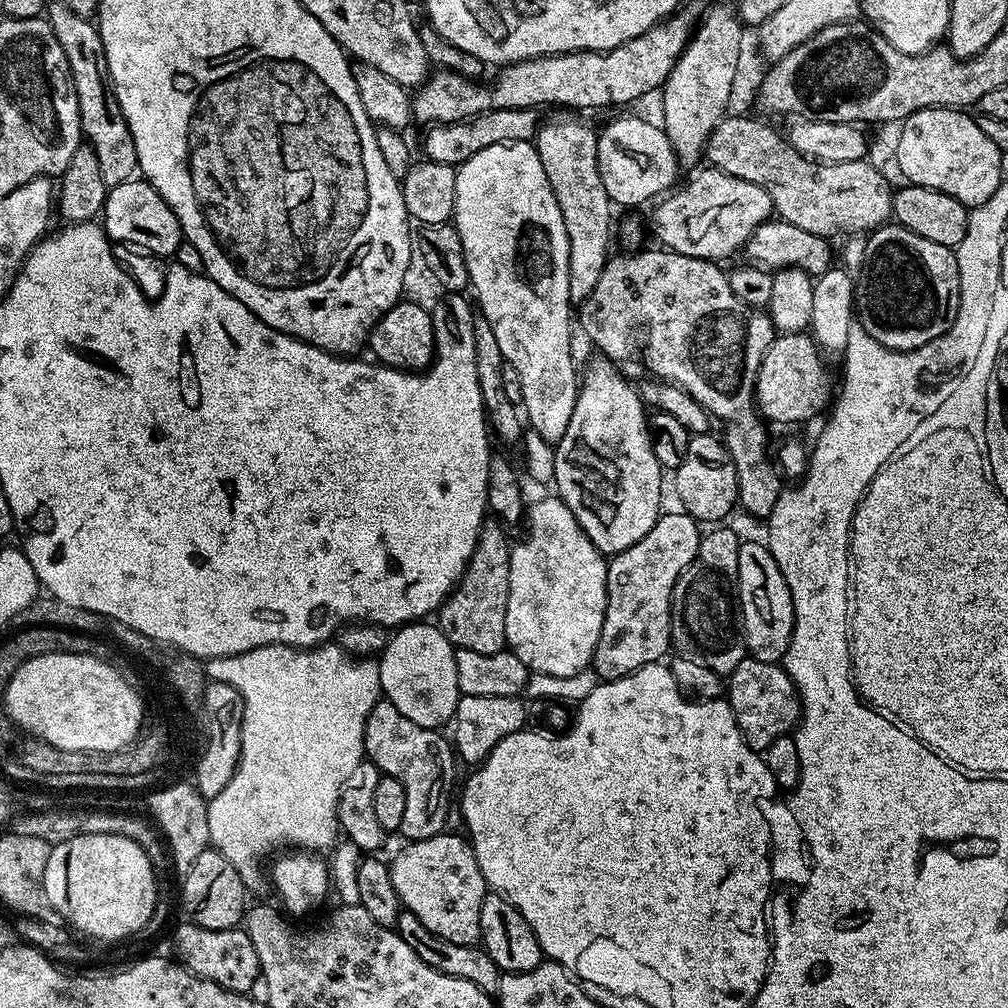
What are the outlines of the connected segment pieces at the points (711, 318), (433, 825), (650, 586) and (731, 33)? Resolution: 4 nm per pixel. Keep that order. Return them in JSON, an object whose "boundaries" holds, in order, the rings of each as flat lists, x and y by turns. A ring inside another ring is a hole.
{"boundaries":[[[632,250,629,251,627,254,620,254,624,256,616,256,616,254,609,255,608,261,606,262,606,266,602,270,602,274,598,277,598,282,594,285,594,290,590,290,590,294,584,301,582,301,578,305,578,328,585,332,586,335,589,336,590,339,596,343,596,348,598,351,597,353,603,354,607,359,613,362,621,362,620,360,628,360,632,356,632,351,635,348,644,347,644,364,646,367,649,368,651,375,653,377,659,378,665,382,671,382,676,384,682,390,686,390,686,394,690,394,690,398,694,398,694,402,698,402,704,408,705,412,708,413,709,417,715,418,716,416,718,419,724,423,724,436,722,435,722,443,725,448,727,448,728,453,730,454,730,458,734,462,734,466,736,467,736,477,738,478,738,490,740,491,738,497,738,504,739,507,742,509,745,508,746,511,749,512,752,516,760,516,760,518,768,517,771,512,774,510,774,506,778,502,778,498,780,497,782,491,782,485,780,485,780,480,782,481,781,473,778,471,777,465,773,463,771,460,768,461,768,432,764,427,766,427,765,421,762,419,757,407,756,407,756,375,758,374,758,370,762,366,762,358,766,354,770,345,772,345,772,341,776,339,778,333,775,328,772,327,772,320,768,317,767,311,761,310,759,308,751,308,750,306,746,306,746,302,742,302,741,300,736,297,734,294,734,290,730,290,730,282,728,281,728,272,725,271,719,263,710,261,710,260,699,260,698,258,690,258,689,256,683,256,682,254,678,254,677,252,669,252,667,250,659,250,660,252,644,252,645,250]],[[383,698,370,710,364,727,364,755,385,776,398,778,402,790,406,790,406,814,402,814,399,835,405,841,425,840,445,831,448,820,448,799,453,799,452,760,454,748,434,728,423,728,418,722,410,722]],[[665,511,654,527,634,546,625,552,617,552,608,560,608,601,602,622,602,634,598,638,596,653,592,655,591,667,601,681,617,680,645,668,648,664,663,661,672,643,672,591,678,578,696,557,702,528,687,512]],[[731,3,716,4,713,8,711,5,696,25,696,31,664,83,662,127,670,146,676,151,677,161,683,167,685,164,695,169,701,163,699,160,702,160,704,147,708,144,714,126,718,126,718,122,729,111,728,103,732,100,736,71,740,68,740,47,744,44,744,32,745,25,740,23]]]}

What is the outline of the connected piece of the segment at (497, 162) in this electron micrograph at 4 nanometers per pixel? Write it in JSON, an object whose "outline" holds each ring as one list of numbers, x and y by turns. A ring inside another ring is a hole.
{"outline":[[523,140,486,146,486,150,478,150,478,154,459,165,456,168,454,223,462,238,468,283,471,291,476,291,479,315,490,322,494,342,498,342,498,350,502,350,505,365,518,370,518,382,522,382,522,412,527,427,554,446,562,434,566,434,570,414,574,414,578,368,576,372,576,364,572,361,574,312,568,298,570,242,566,238,562,210,558,210,550,182,546,182,546,170,542,170,542,158,538,158,535,143]]}

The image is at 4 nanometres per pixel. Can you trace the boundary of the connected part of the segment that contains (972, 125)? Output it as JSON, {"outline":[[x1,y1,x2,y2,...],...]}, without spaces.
{"outline":[[923,108,910,114,899,125,900,137,896,140,896,164,905,176,908,184,917,184,930,190,938,190,942,194,950,194,950,198,958,198,958,202,969,206,979,206,988,201,998,190,1002,179,1000,159,1002,153,986,134,976,125,975,119,967,111,959,108]]}

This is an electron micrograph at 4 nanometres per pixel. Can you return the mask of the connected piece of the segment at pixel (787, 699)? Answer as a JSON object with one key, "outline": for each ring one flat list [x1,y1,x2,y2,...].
{"outline":[[751,658,738,662,738,666,726,680,726,699,738,722,738,730,742,734,742,738,758,753,763,753,764,749,770,746,770,742,774,742,774,738,789,735,799,725,802,715,796,683,788,677,788,671,780,664,767,664]]}

